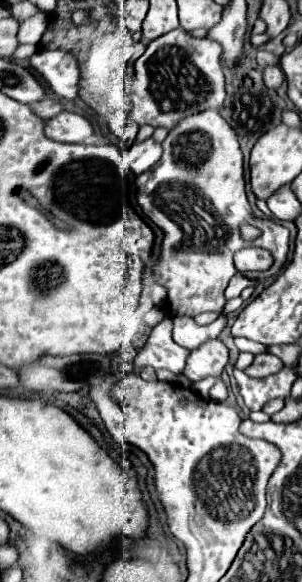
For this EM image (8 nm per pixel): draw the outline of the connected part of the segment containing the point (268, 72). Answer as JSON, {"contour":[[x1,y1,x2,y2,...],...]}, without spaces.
{"contour":[[265,66,263,68,263,80,269,88,279,88,283,82,283,72,277,66]]}

